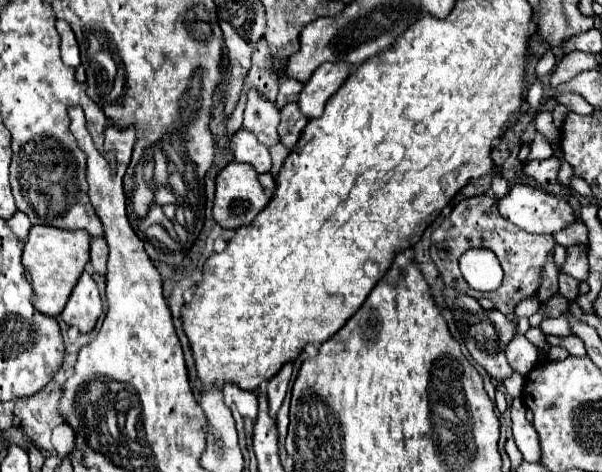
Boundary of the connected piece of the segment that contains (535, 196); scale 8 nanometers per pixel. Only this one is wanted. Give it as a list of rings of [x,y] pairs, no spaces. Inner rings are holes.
[[[511,185],[507,195],[497,199],[497,205],[499,205],[499,213],[503,215],[503,219],[515,223],[519,229],[529,231],[529,233],[549,233],[551,235],[563,229],[567,223],[575,221],[573,209],[569,207],[565,199],[549,195],[541,191],[539,187],[531,187],[531,185]]]

